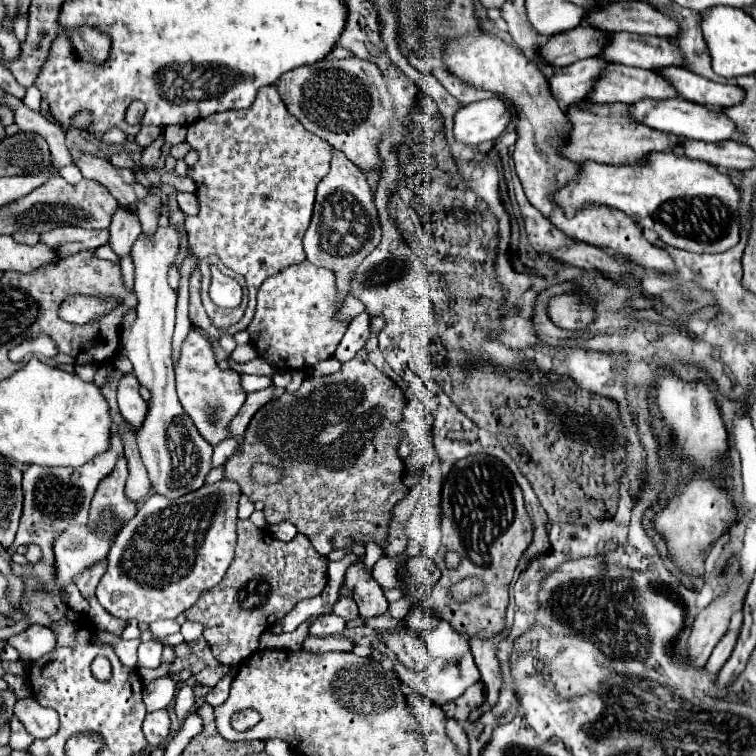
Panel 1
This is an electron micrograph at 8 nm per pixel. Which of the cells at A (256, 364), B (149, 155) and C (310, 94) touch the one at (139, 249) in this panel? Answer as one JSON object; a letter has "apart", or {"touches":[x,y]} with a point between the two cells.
{"A":"apart","B":"apart","C":"apart"}

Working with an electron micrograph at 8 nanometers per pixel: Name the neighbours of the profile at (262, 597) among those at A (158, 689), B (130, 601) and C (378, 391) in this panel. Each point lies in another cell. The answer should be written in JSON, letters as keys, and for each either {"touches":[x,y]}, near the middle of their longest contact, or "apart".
{"A":"apart","B":{"touches":[224,574]},"C":{"touches":[312,544]}}

